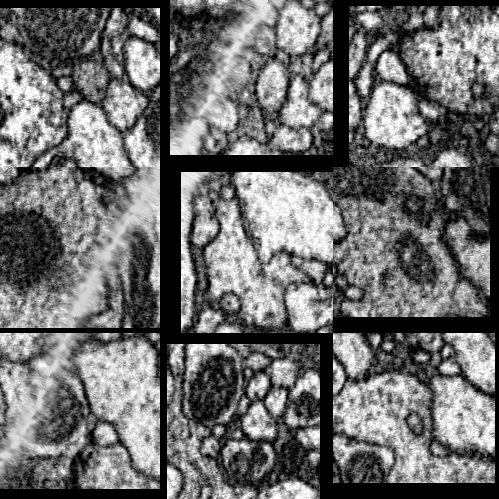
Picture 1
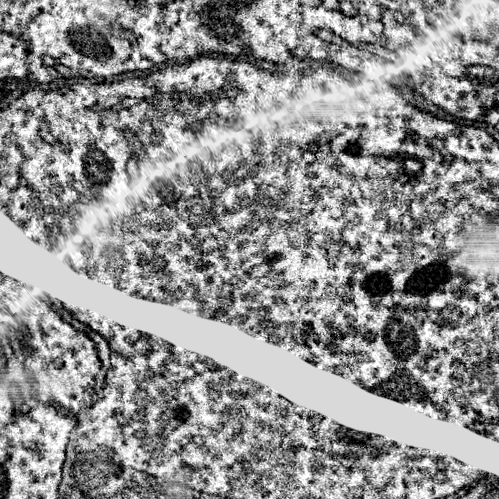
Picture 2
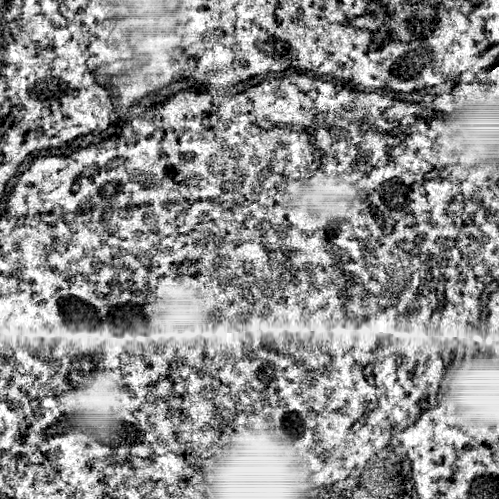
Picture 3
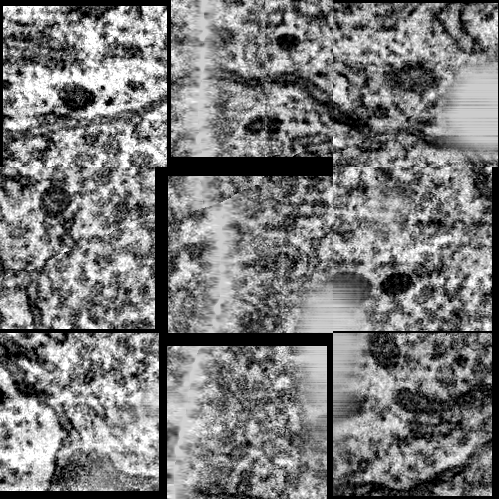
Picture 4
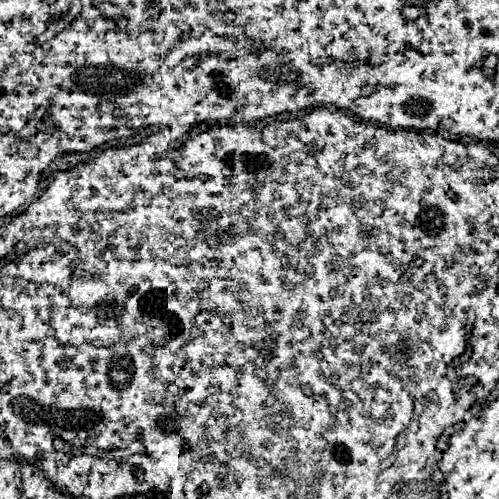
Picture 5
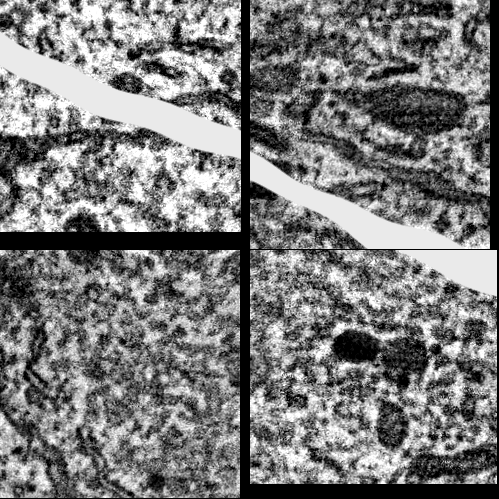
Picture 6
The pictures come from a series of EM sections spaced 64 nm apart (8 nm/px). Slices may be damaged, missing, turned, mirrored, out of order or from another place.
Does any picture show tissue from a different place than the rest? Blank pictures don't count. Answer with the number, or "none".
1

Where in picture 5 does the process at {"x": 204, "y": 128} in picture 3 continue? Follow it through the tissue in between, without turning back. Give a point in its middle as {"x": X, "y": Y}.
{"x": 232, "y": 333}

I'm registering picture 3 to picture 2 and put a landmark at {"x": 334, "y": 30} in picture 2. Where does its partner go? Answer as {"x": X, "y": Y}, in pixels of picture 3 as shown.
{"x": 174, "y": 44}

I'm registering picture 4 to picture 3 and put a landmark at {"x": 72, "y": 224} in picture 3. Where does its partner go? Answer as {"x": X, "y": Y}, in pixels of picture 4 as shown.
{"x": 420, "y": 204}

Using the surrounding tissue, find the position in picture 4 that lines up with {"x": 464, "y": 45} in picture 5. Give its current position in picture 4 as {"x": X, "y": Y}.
{"x": 39, "y": 37}

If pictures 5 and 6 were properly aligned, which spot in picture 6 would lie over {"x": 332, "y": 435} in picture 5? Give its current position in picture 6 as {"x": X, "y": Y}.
{"x": 169, "y": 460}

